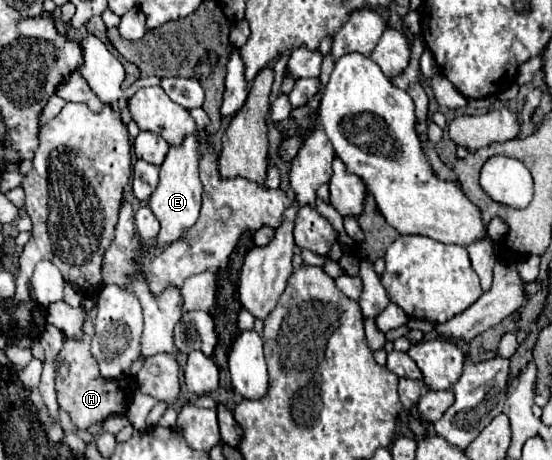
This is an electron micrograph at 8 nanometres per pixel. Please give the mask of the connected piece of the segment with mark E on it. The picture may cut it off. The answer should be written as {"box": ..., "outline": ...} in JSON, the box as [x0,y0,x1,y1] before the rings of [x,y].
{"box":[148,107,210,245],"outline":[[[202,107],[190,109],[192,119],[196,119],[196,131],[186,135],[180,145],[170,145],[170,151],[160,165],[160,185],[152,193],[148,205],[156,219],[160,221],[162,229],[158,235],[158,245],[170,245],[178,241],[186,229],[190,229],[200,213],[200,195],[202,195],[202,183],[198,177],[198,163],[200,163],[200,139],[206,135],[206,125],[210,123],[206,111]]]}

